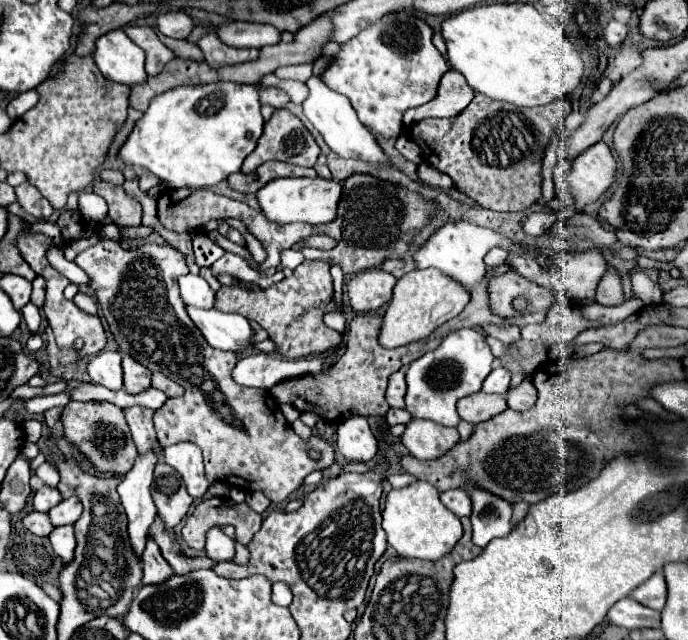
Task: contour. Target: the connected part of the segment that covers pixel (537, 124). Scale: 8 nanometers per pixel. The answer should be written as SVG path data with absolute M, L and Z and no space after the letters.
M476 94L472 104L460 112L460 116L446 120L420 120L410 128L410 138L420 146L422 156L428 164L448 174L454 186L474 198L482 208L490 210L526 210L534 206L542 198L542 154L548 142L552 140L556 128L568 112L572 110L570 98L564 96L552 104L540 108L516 108L514 104L504 104L500 100L492 100L484 94Z

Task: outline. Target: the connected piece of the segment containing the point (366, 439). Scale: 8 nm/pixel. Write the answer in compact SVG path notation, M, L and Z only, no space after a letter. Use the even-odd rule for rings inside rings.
M352 416L340 422L336 434L338 452L350 462L368 462L378 452L378 440L374 438L364 416Z

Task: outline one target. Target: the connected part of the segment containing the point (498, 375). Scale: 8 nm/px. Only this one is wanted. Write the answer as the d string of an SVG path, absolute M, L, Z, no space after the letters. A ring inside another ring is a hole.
M498 366L488 374L488 380L484 380L482 390L492 392L492 394L506 394L508 386L510 386L510 372L508 368Z

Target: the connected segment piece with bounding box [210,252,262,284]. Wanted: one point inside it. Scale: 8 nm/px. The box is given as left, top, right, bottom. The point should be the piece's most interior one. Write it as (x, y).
(231, 264)

